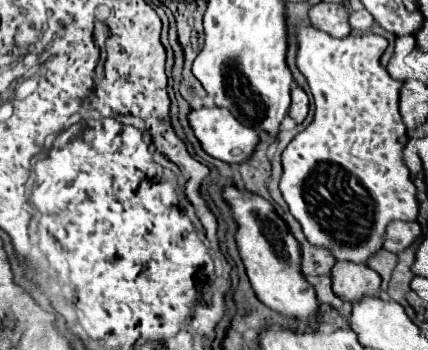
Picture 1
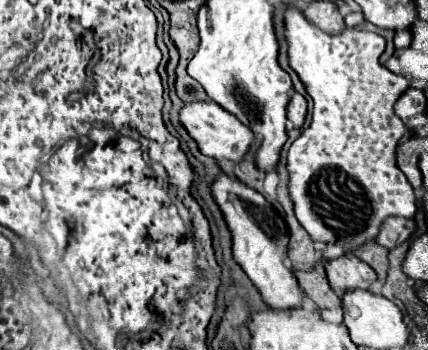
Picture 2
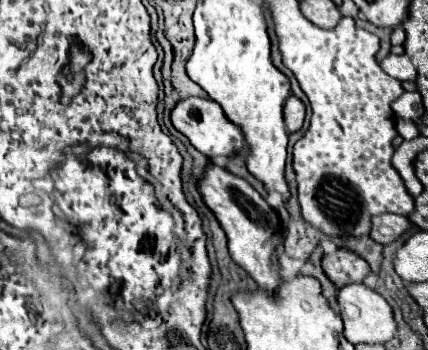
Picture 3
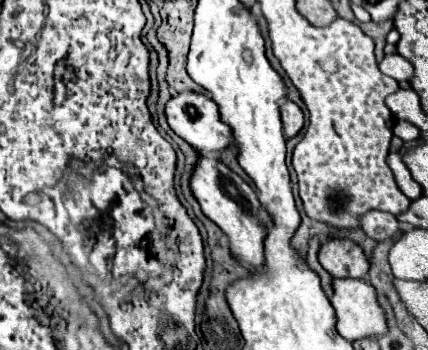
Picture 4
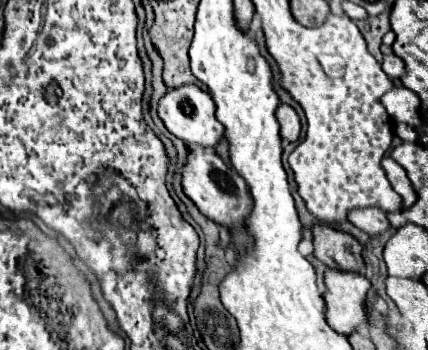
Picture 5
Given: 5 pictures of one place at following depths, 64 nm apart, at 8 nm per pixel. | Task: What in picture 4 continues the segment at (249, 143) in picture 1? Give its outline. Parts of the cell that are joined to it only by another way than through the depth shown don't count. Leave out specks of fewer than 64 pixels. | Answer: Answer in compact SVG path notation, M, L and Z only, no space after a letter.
M180 92L180 94L176 94L166 102L164 114L166 114L166 122L172 128L172 132L178 134L180 138L184 138L198 152L202 152L202 150L220 152L222 148L232 144L232 130L220 120L216 102L210 100L204 94L198 94L198 92Z

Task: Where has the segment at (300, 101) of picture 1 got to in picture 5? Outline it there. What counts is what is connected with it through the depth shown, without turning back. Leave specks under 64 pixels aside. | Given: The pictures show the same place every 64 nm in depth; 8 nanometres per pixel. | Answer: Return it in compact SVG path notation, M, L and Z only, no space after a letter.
M280 104L276 108L276 120L280 124L280 136L286 142L296 142L300 136L300 118L292 106Z

